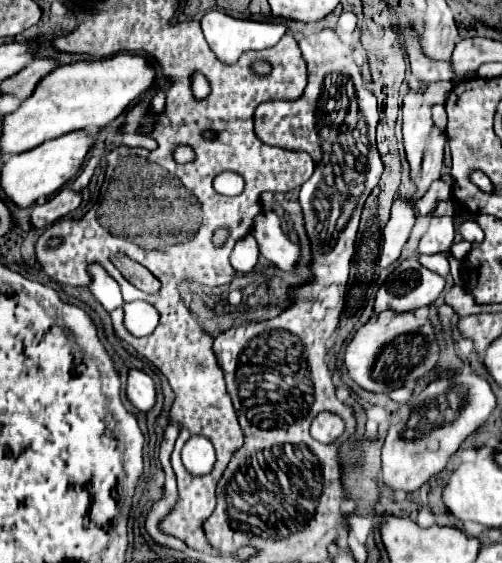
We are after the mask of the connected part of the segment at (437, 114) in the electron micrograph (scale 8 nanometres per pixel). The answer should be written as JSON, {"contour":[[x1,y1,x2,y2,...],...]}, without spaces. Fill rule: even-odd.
{"contour":[[437,104,432,107,432,119,440,129,445,129,447,125,447,113,444,104]]}

